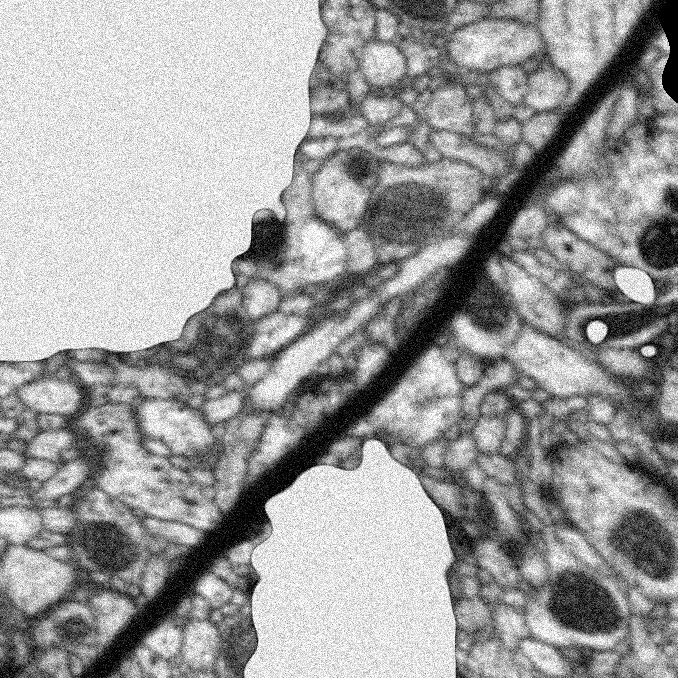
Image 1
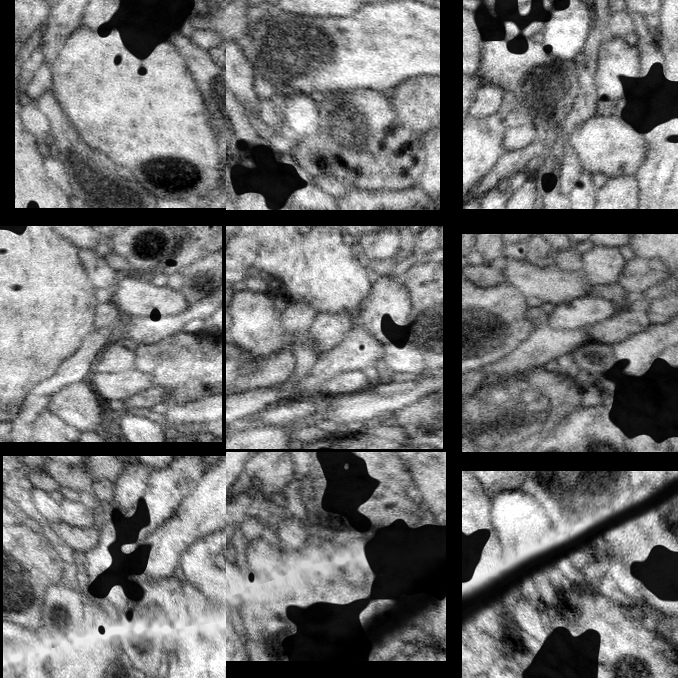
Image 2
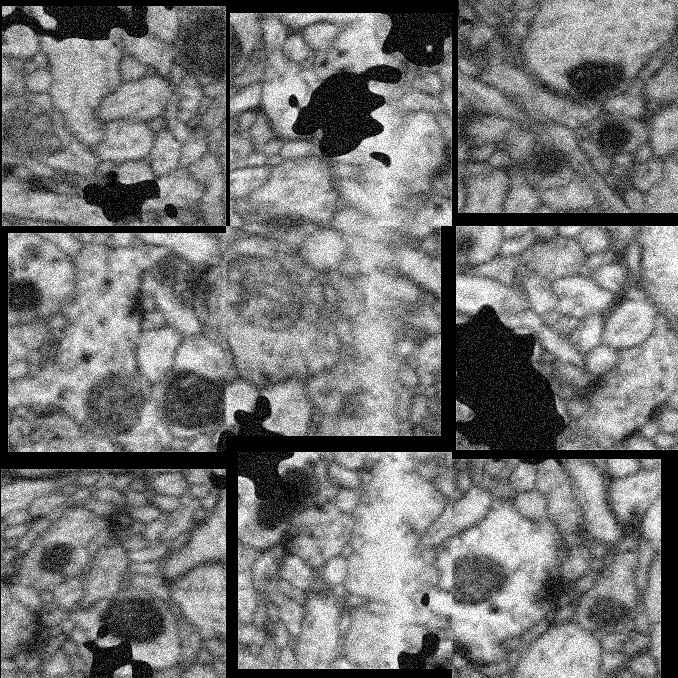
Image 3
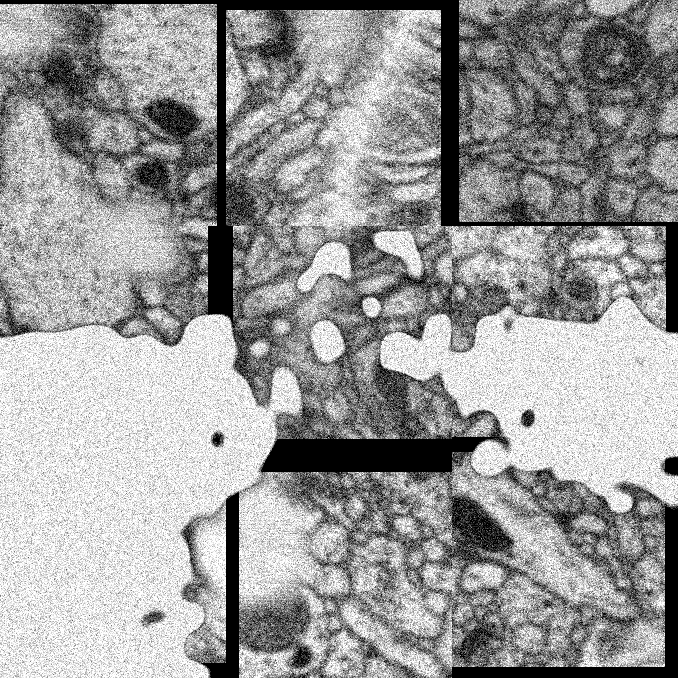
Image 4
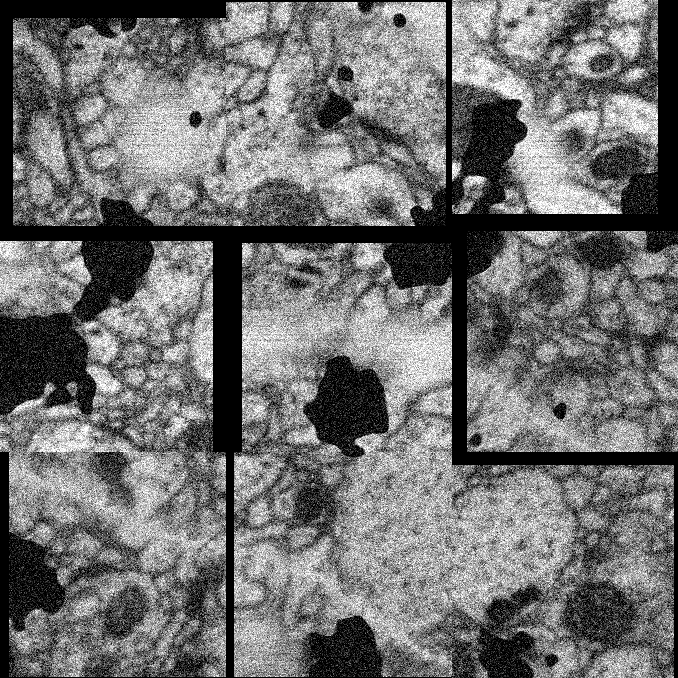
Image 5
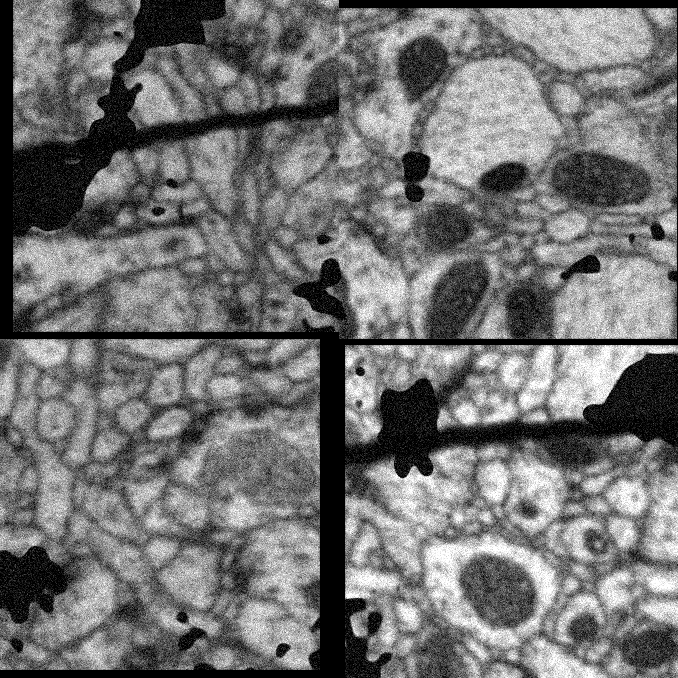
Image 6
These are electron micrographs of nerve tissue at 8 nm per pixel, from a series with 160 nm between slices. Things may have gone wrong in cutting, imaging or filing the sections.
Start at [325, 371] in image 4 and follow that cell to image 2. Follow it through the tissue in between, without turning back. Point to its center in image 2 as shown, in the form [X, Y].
[269, 471]

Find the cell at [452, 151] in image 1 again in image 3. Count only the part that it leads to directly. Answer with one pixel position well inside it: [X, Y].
[176, 190]

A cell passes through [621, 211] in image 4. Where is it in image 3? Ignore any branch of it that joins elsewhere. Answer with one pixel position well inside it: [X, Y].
[167, 149]

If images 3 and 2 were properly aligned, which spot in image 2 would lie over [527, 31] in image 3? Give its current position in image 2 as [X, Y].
[225, 132]

